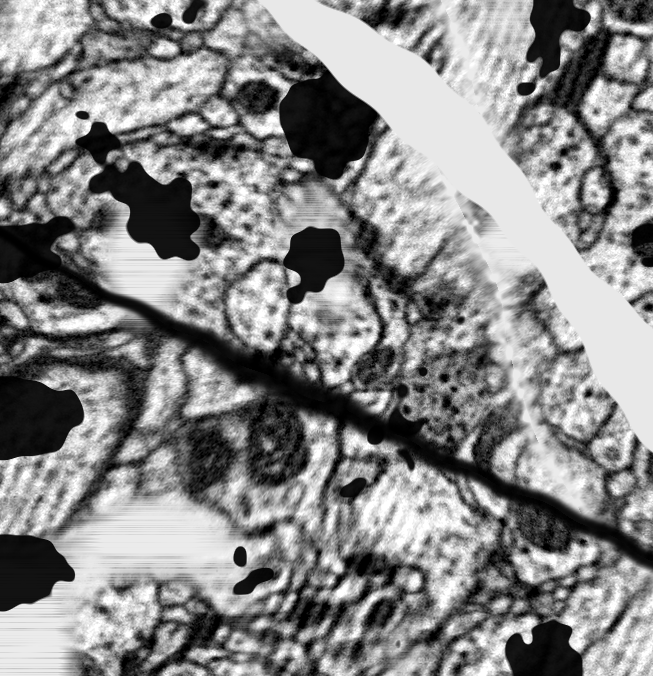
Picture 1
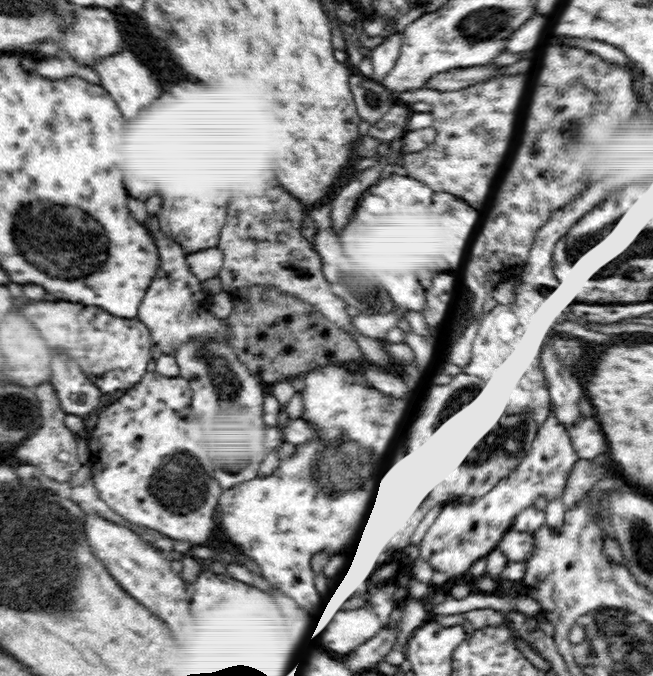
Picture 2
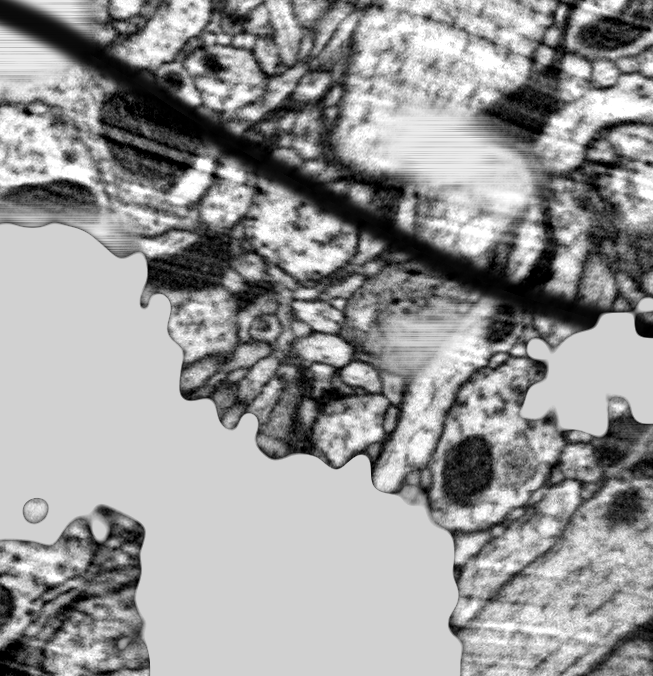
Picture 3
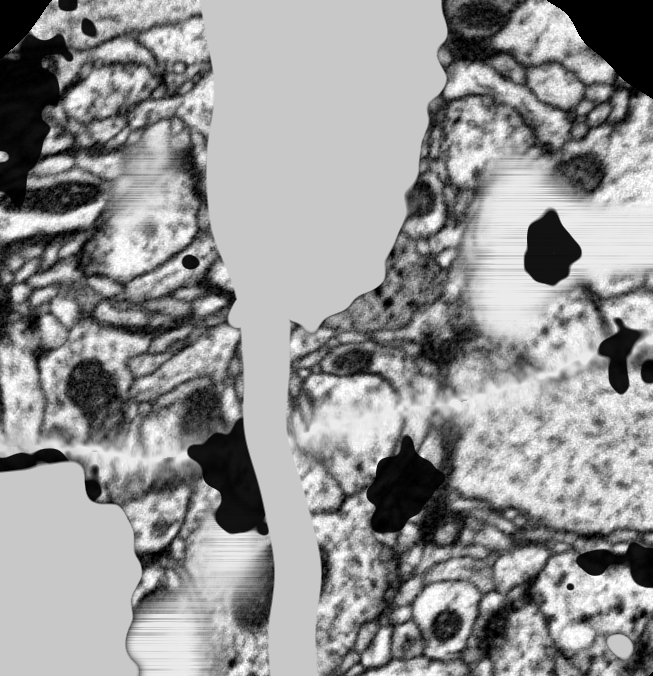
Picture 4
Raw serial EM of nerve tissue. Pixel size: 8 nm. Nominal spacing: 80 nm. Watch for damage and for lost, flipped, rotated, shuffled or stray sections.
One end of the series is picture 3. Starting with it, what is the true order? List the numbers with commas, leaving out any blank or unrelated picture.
3, 4, 1, 2

